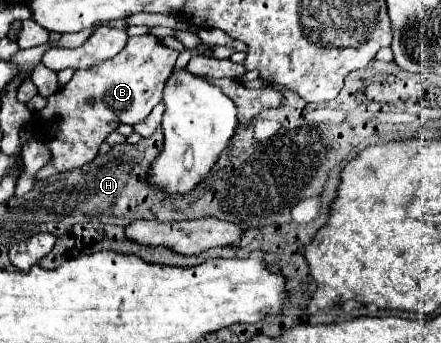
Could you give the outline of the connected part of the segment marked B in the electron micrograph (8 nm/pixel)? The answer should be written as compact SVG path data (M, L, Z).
M154 35L130 37L126 47L112 59L94 65L92 69L76 71L66 87L48 97L48 105L38 111L40 133L50 141L52 161L36 175L36 179L48 179L51 175L78 169L90 163L100 143L122 123L136 125L144 121L154 105L162 101L164 81L174 69L178 51L160 43Z

